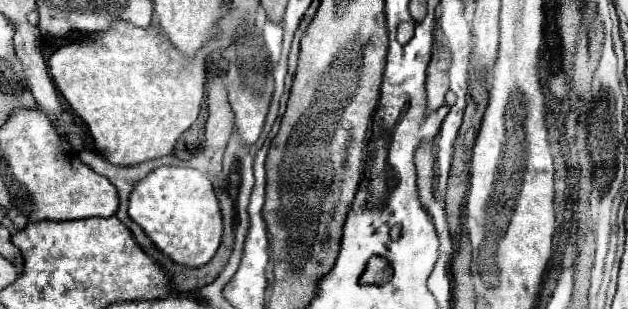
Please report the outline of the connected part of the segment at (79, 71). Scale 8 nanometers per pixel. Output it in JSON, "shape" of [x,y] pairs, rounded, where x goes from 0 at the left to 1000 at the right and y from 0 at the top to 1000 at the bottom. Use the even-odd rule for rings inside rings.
{"shape":[[[185,65],[172,104],[92,155],[76,194],[76,227],[92,298],[137,395],[156,492],[185,537],[210,537],[268,505],[277,485],[280,453],[312,395],[325,324],[328,181],[334,162],[344,162],[350,149],[360,149],[360,129],[331,142],[303,201],[271,142],[271,129],[264,129],[248,78],[239,91],[217,91],[204,71]]]}

